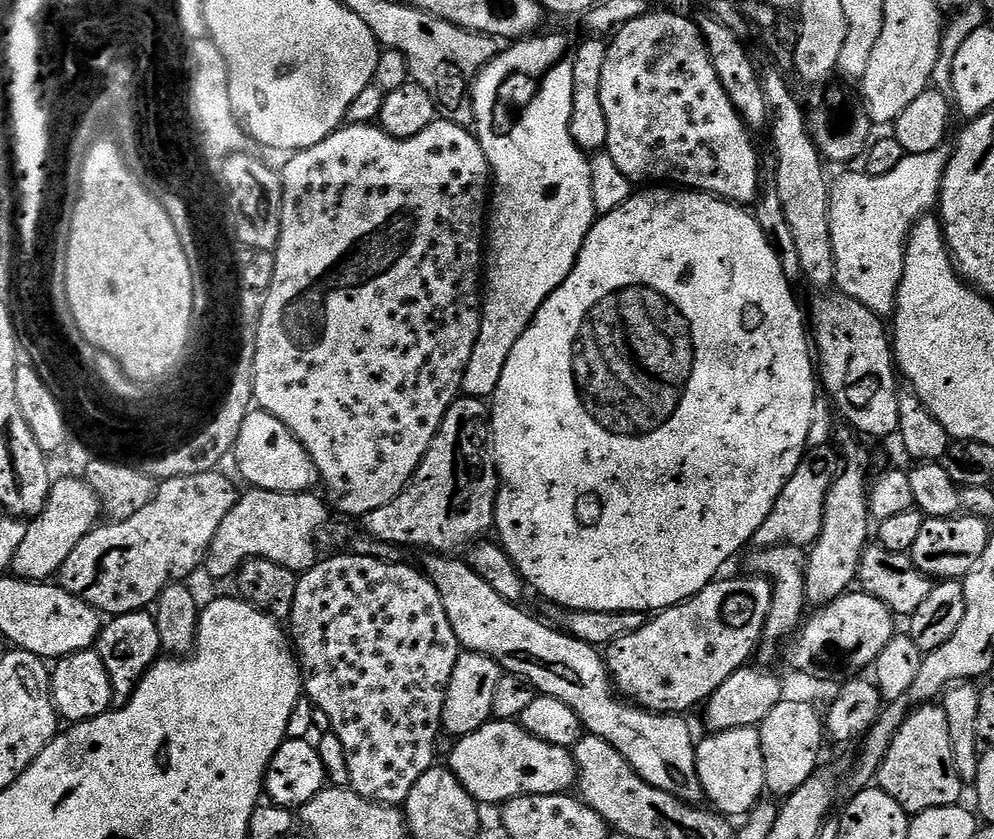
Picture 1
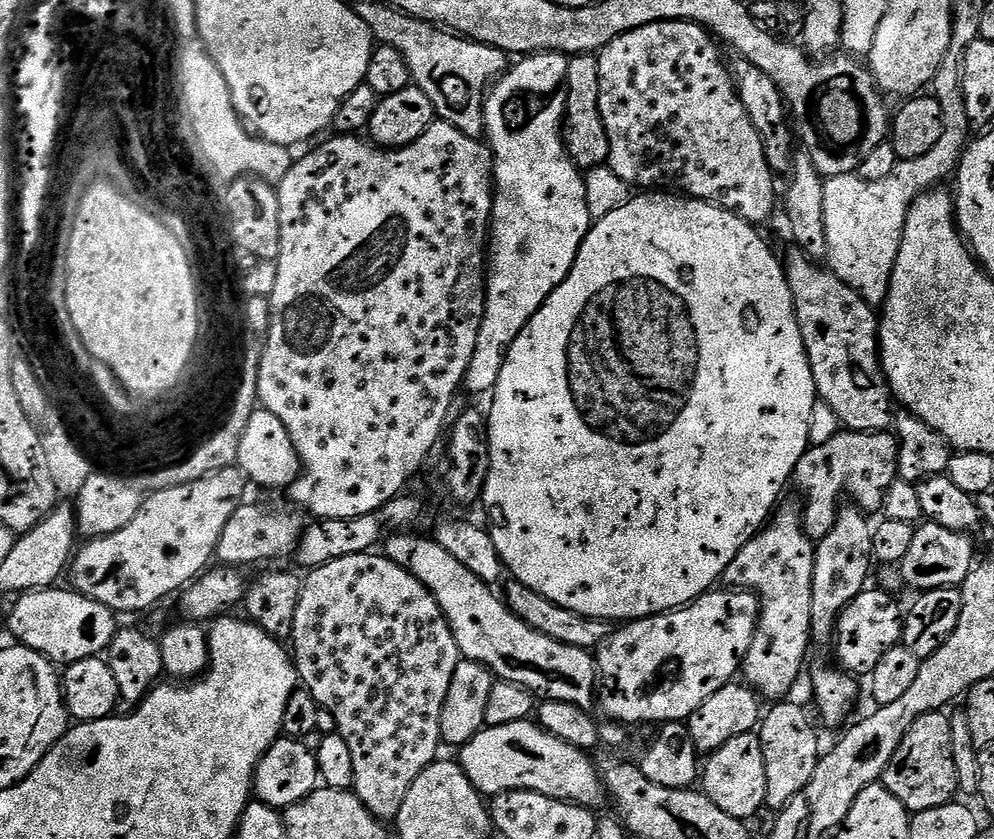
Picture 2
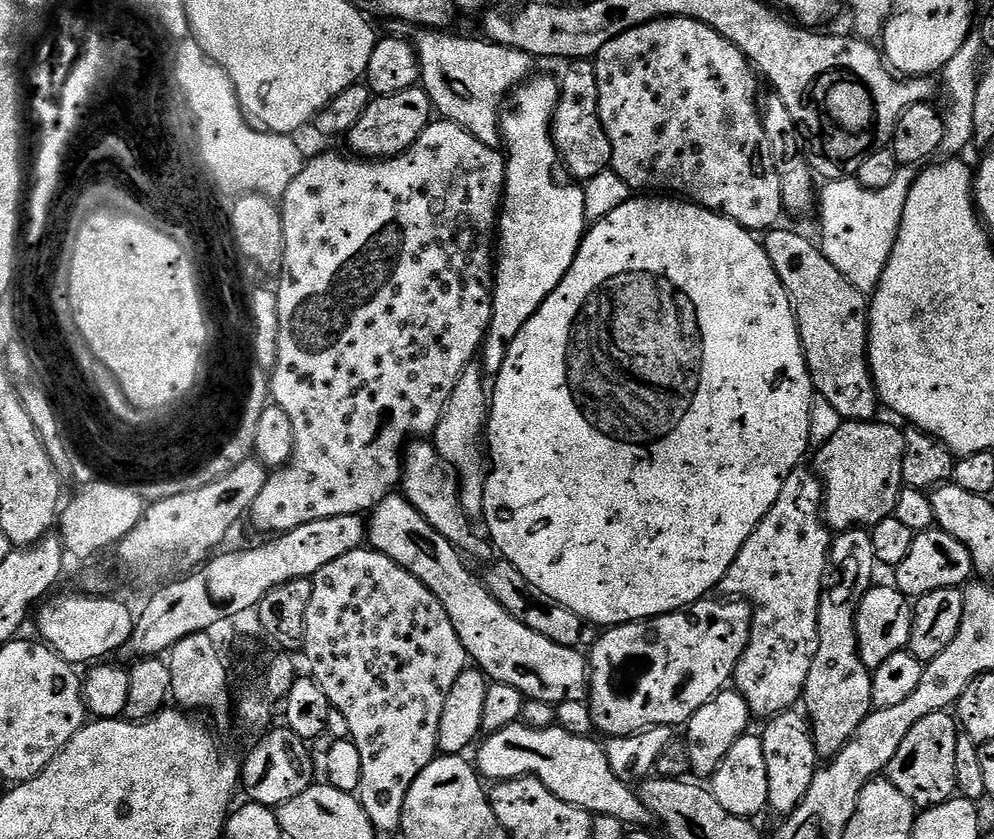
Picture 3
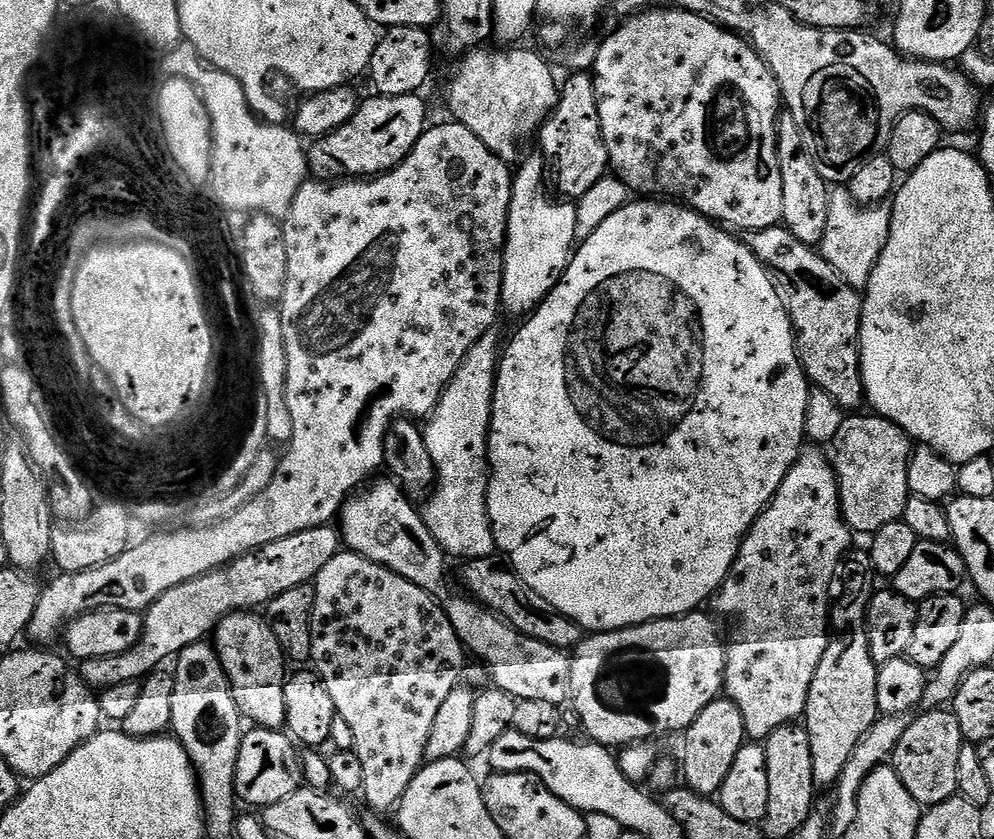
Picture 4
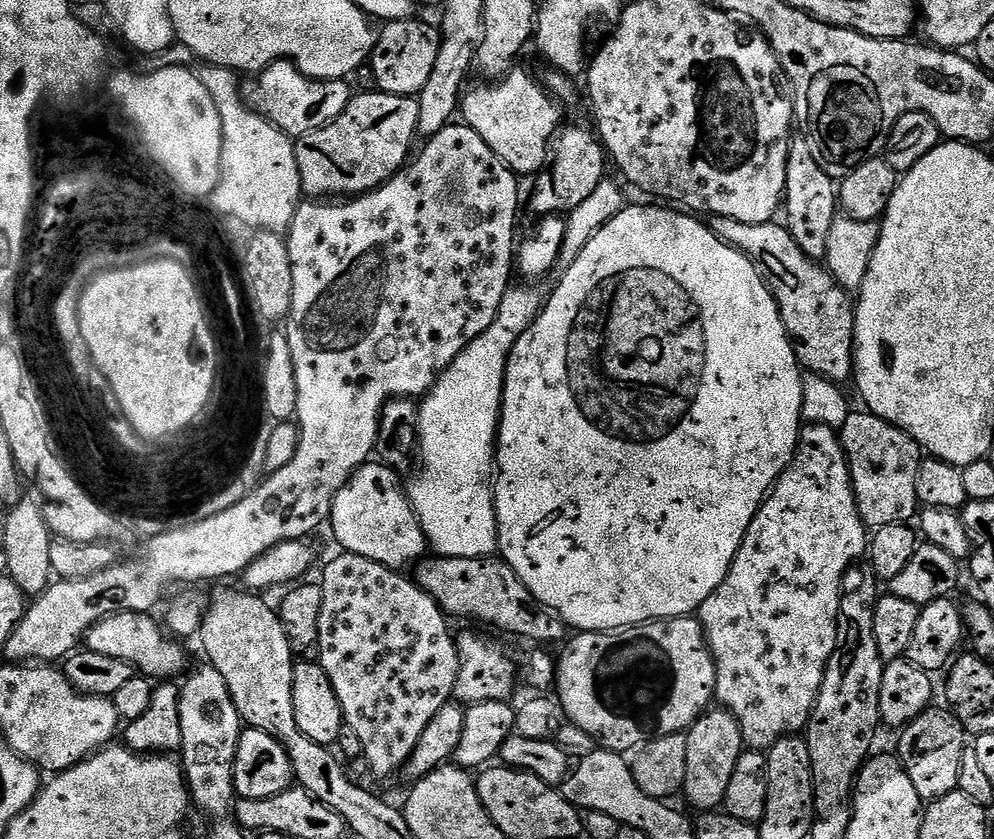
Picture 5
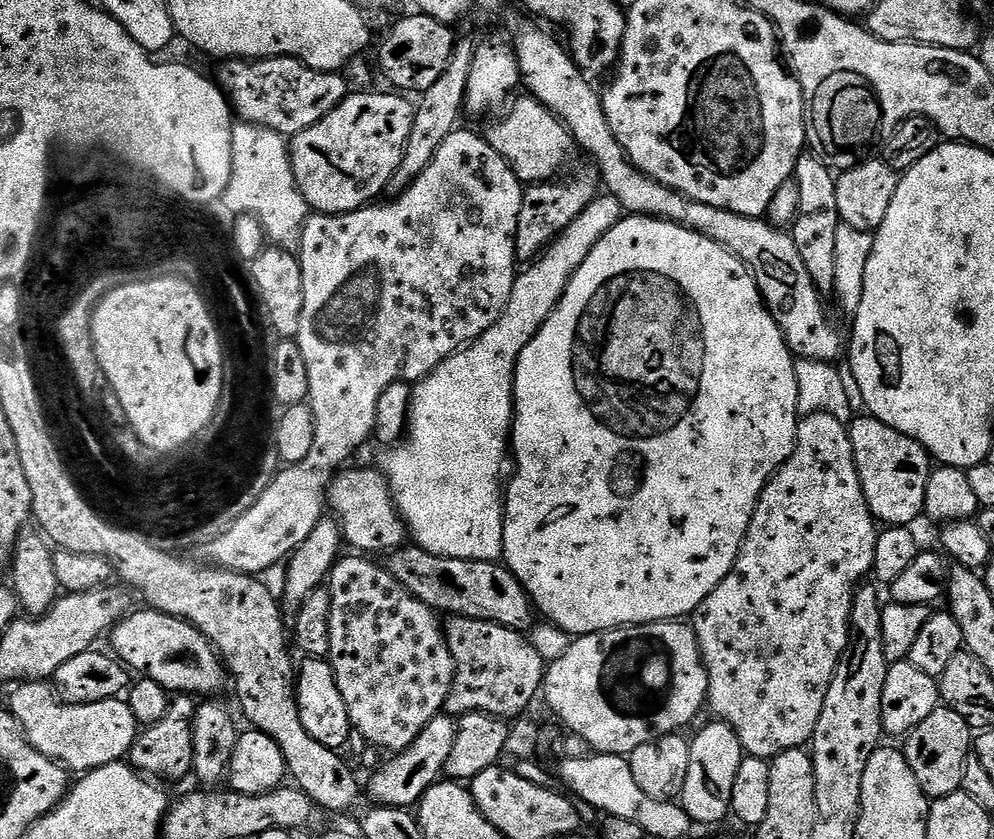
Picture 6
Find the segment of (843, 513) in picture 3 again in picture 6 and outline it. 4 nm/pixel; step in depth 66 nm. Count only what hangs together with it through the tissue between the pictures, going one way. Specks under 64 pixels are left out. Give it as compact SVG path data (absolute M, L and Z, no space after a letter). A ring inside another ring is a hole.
M871 414L853 419L848 433L854 450L854 462L858 470L858 478L862 482L862 494L870 506L872 516L884 526L912 526L916 519L924 516L926 502L926 486L934 471L934 461L928 451L914 438L894 430L894 426L886 426L886 422L876 419Z

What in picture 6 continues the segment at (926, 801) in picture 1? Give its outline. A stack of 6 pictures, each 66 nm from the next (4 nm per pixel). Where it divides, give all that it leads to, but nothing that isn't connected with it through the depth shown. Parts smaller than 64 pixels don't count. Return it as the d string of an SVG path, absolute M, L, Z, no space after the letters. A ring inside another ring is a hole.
M941 706L908 733L902 751L906 762L910 762L910 770L914 770L914 778L918 778L918 786L922 786L932 800L940 800L960 791L966 758L974 752L974 730L962 714L954 714L954 710Z

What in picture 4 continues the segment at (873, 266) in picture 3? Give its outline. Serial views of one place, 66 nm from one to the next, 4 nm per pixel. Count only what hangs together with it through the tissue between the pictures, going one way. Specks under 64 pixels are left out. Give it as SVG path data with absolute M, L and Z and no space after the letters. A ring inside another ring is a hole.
M836 190L830 198L830 218L826 218L826 234L818 245L826 262L852 288L863 290L890 238L892 209L888 206L861 206L847 190Z

